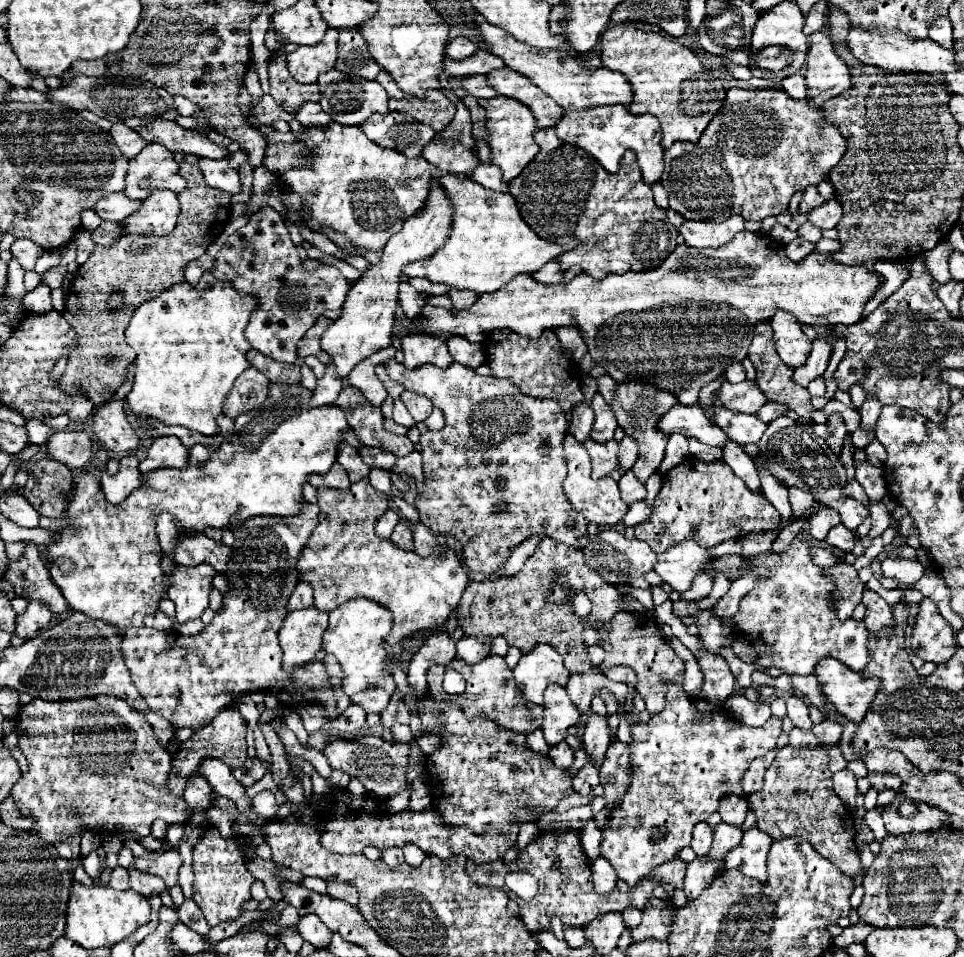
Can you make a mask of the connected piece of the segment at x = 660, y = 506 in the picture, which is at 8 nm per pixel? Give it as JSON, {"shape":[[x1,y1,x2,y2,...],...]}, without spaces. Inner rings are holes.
{"shape":[[689,457,665,475,663,487,653,503,653,513,649,521,635,525,635,537,645,541,653,551,665,551,669,545,685,539,693,539,701,547,713,547,755,531,773,531,779,521,779,511,771,503,761,503,761,495,749,491,723,461,703,463,701,459],[709,477,713,487,717,487,713,497,709,495]]}

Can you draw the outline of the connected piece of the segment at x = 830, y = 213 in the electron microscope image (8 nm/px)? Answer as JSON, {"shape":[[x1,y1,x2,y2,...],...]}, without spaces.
{"shape":[[837,199,825,201,821,207,815,207,807,213,807,221,819,229,833,229,841,219,841,203]]}

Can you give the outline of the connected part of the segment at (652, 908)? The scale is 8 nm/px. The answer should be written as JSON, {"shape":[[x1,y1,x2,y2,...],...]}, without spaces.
{"shape":[[653,897,649,901,649,907,643,911,643,921,631,931,633,941,643,941,643,939,667,939,669,931,673,925,673,907,669,909,663,899]]}

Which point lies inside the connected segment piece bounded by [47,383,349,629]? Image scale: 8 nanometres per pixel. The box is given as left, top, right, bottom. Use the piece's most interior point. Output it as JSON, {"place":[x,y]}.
{"place":[109,570]}

